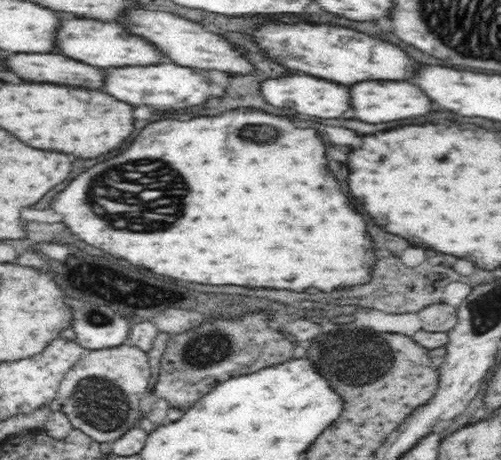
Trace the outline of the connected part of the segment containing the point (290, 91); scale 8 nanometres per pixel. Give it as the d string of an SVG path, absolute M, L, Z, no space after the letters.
M291 75L291 77L277 77L277 79L265 79L259 85L259 97L269 103L271 107L277 109L295 109L297 113L303 115L313 115L313 117L323 117L323 119L333 119L347 111L347 91L333 85L333 83L323 83L319 79L311 79L309 75Z

